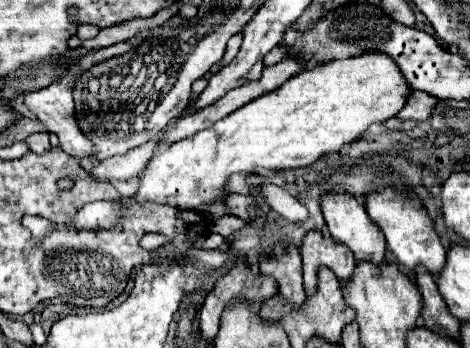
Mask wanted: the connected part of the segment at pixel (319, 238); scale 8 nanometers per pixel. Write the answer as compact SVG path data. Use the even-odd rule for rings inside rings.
M308 232L304 236L300 254L302 254L302 266L304 266L304 292L308 298L314 296L316 292L318 270L322 266L330 268L342 286L350 282L356 268L356 260L352 252L344 244L332 240L322 232Z

